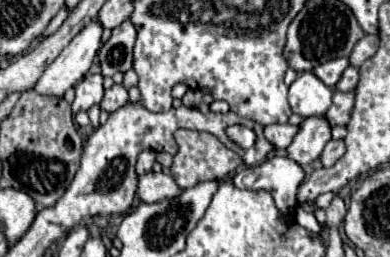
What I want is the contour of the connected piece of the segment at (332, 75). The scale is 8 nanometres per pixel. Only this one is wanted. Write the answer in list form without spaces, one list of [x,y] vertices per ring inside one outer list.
[[[337,58],[333,62],[325,62],[325,64],[317,66],[317,70],[313,70],[313,72],[321,82],[325,82],[329,88],[333,88],[339,82],[339,78],[347,66],[349,66],[347,58]]]

